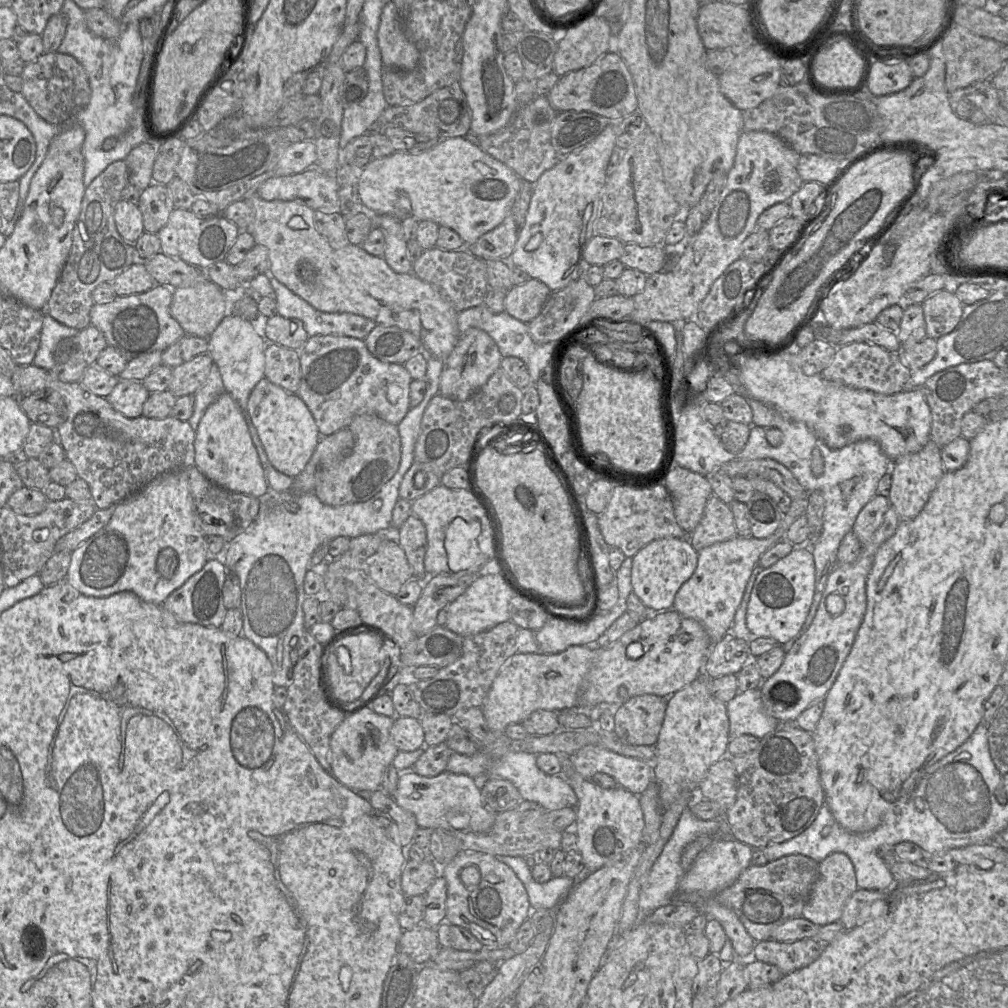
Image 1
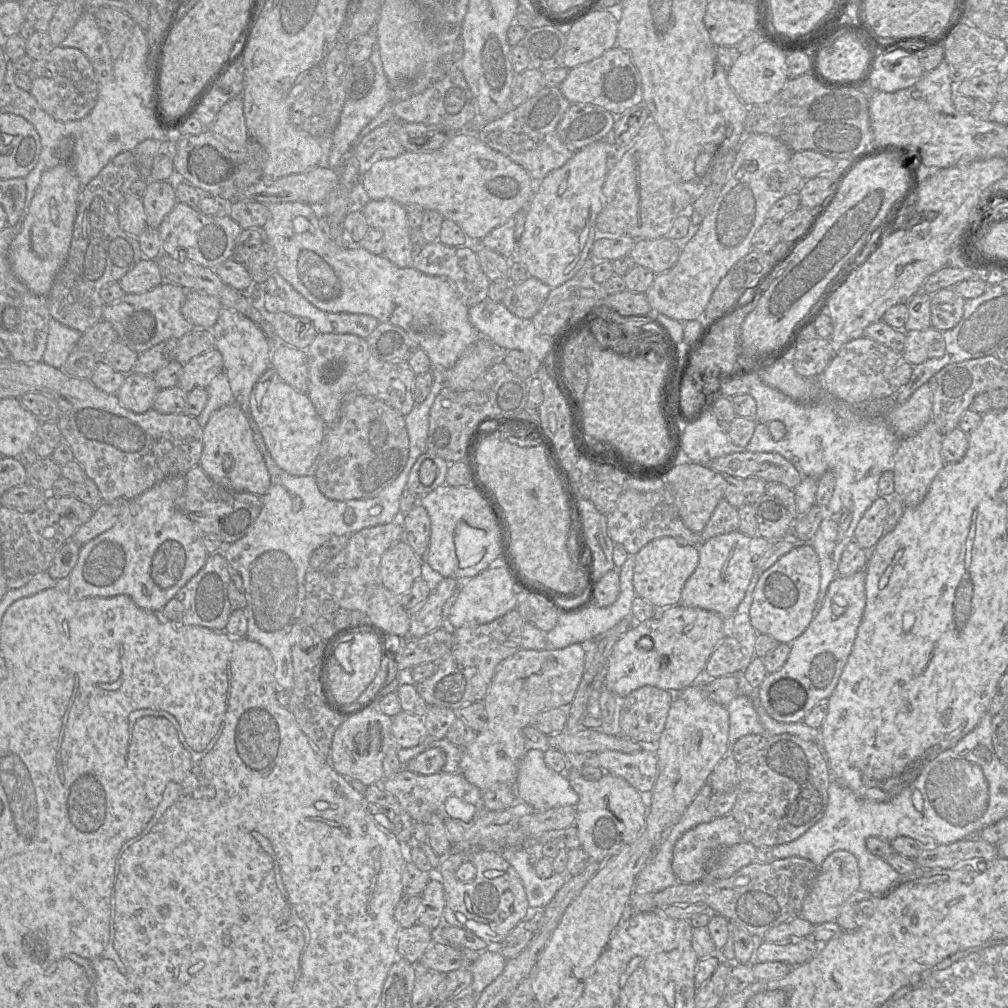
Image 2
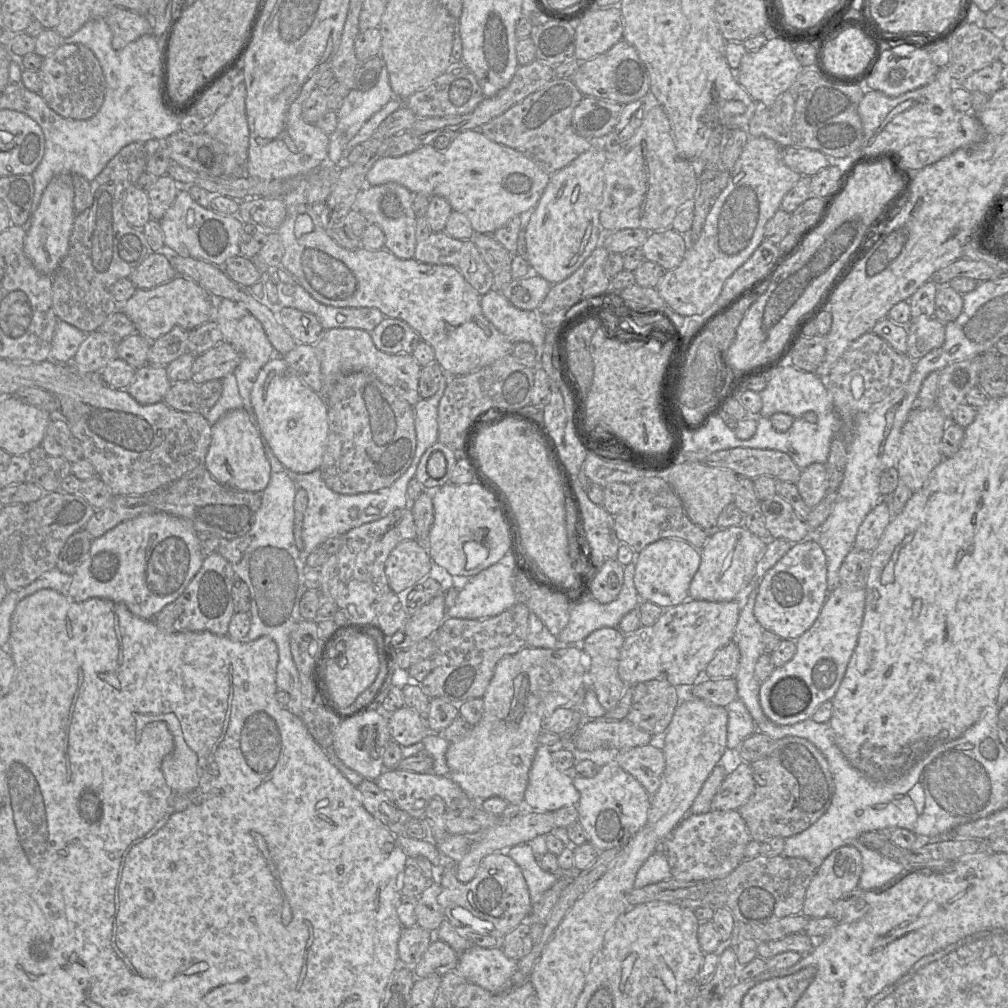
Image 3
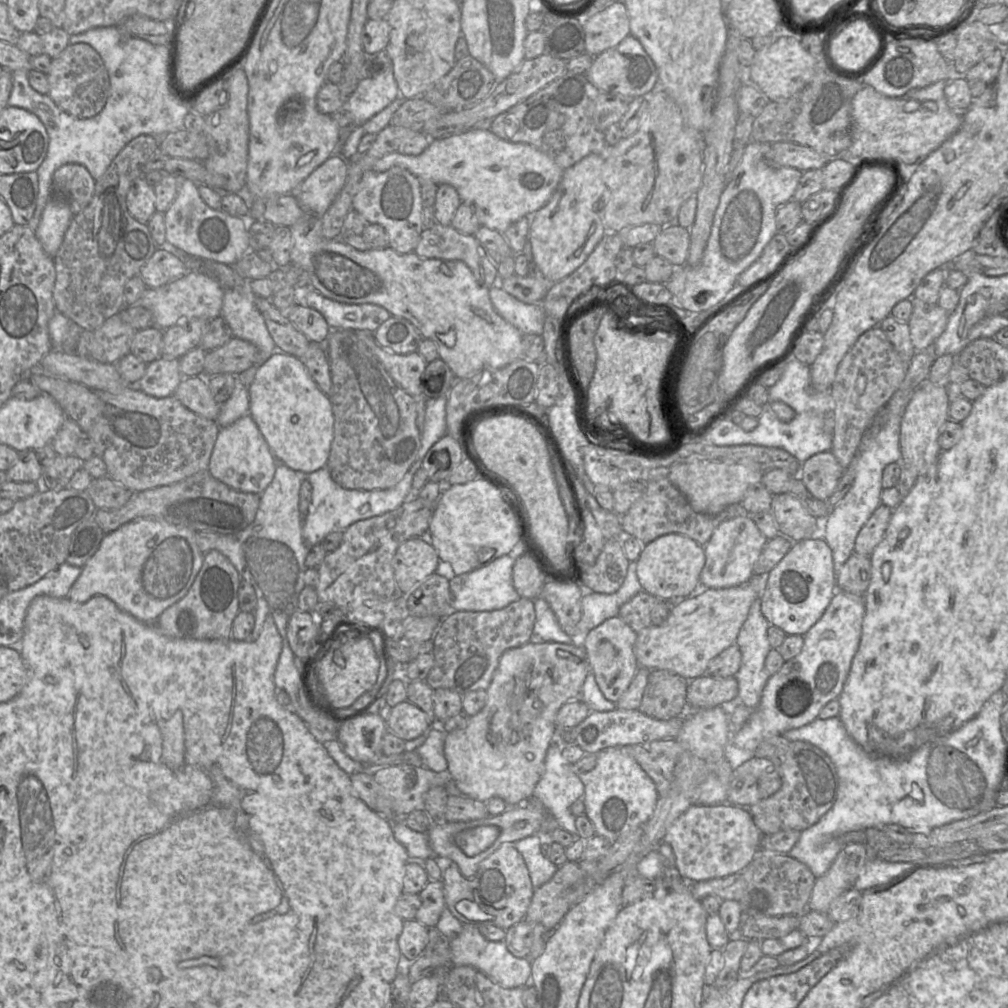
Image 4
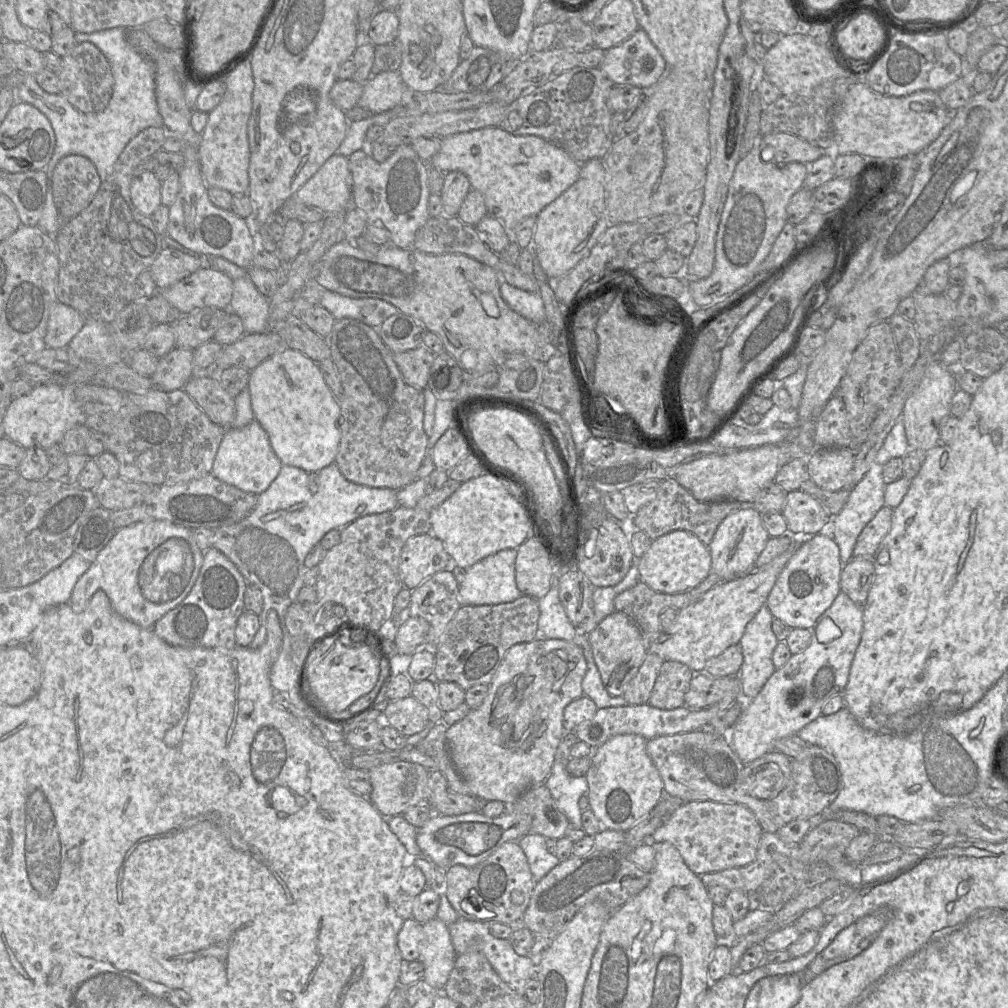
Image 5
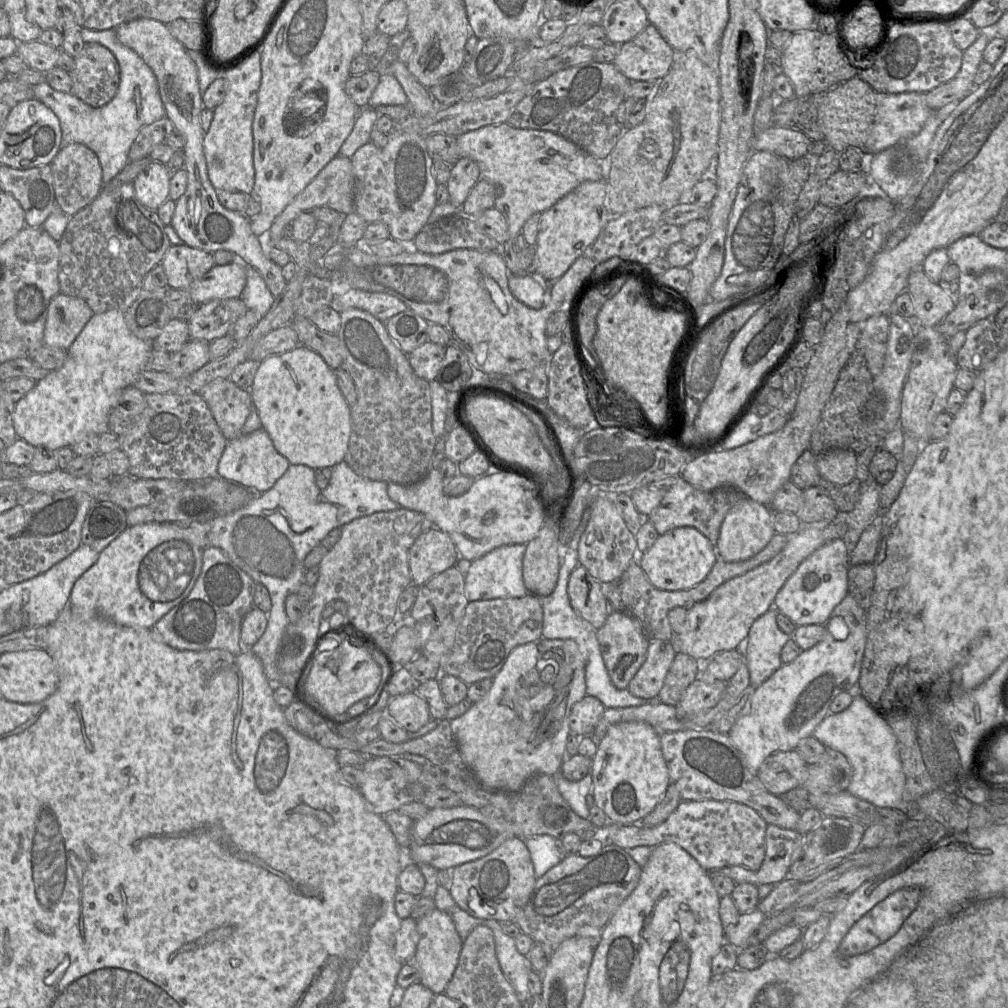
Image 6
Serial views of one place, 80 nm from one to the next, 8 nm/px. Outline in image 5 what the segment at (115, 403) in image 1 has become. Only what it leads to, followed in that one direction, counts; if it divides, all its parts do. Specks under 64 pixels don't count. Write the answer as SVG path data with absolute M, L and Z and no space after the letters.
M175 347L159 358L156 371L150 376L154 387L164 392L182 389L195 374L193 350Z

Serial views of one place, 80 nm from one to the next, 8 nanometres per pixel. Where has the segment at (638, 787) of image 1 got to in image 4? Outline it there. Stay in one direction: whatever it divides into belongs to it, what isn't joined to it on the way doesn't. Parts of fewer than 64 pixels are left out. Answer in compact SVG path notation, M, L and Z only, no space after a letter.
M671 738L626 745L626 748L627 753L653 780L659 796L666 795L673 781L675 765L683 752L680 743Z

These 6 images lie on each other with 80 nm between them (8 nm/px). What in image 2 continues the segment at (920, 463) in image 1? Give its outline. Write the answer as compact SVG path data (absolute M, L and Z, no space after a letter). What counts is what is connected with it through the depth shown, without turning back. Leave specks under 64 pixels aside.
M929 421L916 434L900 439L894 454L894 496L900 498L905 508L919 505L925 498L929 486L946 464L941 455L942 436L933 421Z

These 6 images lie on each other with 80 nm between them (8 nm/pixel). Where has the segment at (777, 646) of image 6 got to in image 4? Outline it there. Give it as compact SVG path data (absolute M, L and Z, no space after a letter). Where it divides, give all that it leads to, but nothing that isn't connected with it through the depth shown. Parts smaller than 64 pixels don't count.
M756 598L750 606L747 619L740 628L736 643L741 651L740 669L735 675L738 681L738 701L749 709L754 710L760 703L763 689L772 676L765 668L765 659L771 650L767 636L770 625L761 611L761 598Z

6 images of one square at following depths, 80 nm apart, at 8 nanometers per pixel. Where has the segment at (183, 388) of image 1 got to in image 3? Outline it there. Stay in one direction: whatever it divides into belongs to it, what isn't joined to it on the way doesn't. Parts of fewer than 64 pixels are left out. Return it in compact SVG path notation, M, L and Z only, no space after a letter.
M222 342L205 353L196 356L192 366L192 378L195 384L222 379L233 374L241 361L240 354L229 343Z

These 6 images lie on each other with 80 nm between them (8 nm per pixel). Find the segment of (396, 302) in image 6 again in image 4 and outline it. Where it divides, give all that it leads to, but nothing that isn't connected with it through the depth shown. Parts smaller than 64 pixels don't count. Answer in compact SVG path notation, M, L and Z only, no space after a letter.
M312 286L297 287L295 305L312 308L326 320L330 330L374 332L391 314L375 304L345 304L318 293Z

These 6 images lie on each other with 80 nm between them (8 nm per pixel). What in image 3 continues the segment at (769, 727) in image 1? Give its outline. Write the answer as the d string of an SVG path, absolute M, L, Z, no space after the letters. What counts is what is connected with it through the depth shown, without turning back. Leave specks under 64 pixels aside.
M740 699L732 701L726 709L728 712L727 748L736 749L744 739L757 732L757 726Z

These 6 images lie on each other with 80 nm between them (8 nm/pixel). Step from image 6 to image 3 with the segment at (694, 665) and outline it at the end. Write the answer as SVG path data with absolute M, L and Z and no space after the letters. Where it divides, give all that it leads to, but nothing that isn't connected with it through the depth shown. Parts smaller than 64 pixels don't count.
M664 678L638 683L626 719L654 738L661 738L685 696L690 696L689 690L679 689Z

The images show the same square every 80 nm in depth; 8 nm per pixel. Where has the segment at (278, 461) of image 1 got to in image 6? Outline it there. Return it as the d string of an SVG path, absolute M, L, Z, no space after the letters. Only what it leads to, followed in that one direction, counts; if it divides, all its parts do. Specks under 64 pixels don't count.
M299 345L296 348L281 353L271 355L260 362L259 368L253 380L250 389L254 408L256 409L262 423L262 428L265 429L272 440L275 449L283 455L292 465L306 465L313 469L333 467L344 460L345 454L348 449L350 433L351 433L351 415L350 406L345 397L341 393L338 385L334 370L324 361L322 356L317 352Z

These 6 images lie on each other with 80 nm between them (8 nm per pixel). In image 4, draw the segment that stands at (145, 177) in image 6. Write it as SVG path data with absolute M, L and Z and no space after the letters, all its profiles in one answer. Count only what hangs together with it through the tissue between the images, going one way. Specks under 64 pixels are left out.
M143 176L136 178L126 196L126 206L131 216L138 222L147 224L156 212L155 201L154 187Z

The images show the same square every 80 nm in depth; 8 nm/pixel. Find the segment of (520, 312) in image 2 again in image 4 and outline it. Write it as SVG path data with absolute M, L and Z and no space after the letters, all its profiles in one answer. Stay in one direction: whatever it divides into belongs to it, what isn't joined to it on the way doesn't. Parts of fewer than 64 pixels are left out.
M512 276L500 280L499 286L511 296L526 304L541 303L551 283L544 276Z

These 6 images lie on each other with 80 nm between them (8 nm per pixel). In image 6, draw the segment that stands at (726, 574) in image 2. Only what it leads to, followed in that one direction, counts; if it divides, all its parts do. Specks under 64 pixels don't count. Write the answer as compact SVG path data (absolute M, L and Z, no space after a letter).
M743 497L725 515L715 546L718 558L726 562L741 562L758 554L774 535L772 511L769 505Z

